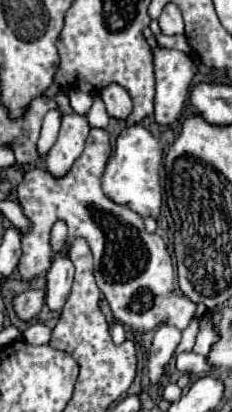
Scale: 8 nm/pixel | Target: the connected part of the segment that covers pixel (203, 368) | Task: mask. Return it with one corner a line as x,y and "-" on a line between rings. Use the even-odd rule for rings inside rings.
184,352
176,356
176,368
182,374
206,374
212,370
212,366
208,366
208,362
204,362
204,356
194,354
194,352

